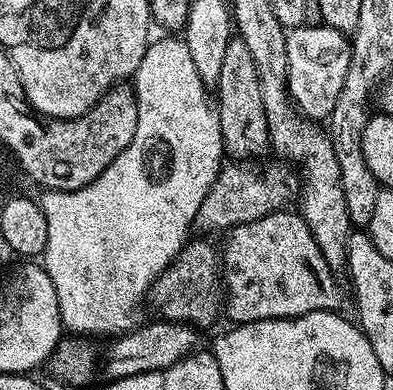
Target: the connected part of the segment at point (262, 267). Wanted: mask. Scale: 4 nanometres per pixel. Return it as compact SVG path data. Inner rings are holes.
M295 211L270 213L253 223L241 223L226 234L227 242L221 245L221 285L225 290L225 317L231 323L244 325L250 321L285 319L309 315L313 311L335 311L339 306L339 285L335 282L336 270L325 263L313 231Z

